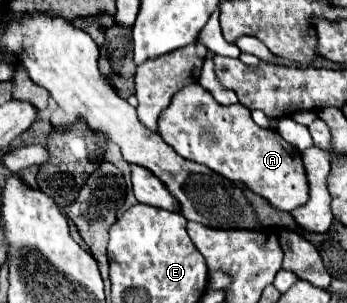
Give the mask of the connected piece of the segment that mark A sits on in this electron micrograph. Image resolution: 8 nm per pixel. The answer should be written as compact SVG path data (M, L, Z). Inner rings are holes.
M196 82L174 94L170 106L158 118L158 132L182 158L206 164L220 176L246 184L278 210L292 212L308 202L308 180L300 152L276 130L256 126L246 106L222 106Z

